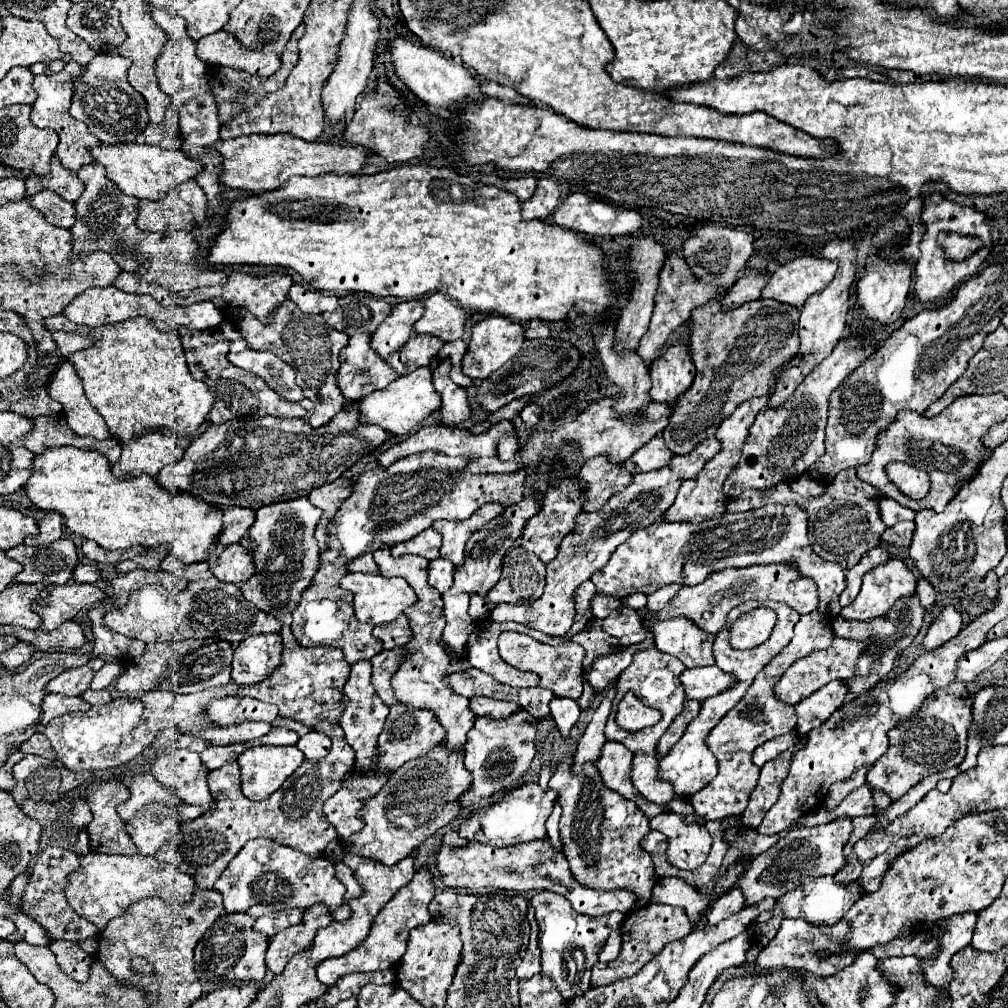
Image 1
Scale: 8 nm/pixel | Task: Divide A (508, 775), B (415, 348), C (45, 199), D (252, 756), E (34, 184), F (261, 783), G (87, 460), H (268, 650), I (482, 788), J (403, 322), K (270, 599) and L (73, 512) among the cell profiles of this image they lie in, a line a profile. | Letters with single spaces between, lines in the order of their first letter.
A I
B
C
D F
E
G L
H
J
K

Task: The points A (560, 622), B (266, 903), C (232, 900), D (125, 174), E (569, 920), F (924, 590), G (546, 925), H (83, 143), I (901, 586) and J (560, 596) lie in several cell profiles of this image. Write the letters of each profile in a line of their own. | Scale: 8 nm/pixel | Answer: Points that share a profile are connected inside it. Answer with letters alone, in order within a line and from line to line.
A J
B C
D
E G
F
H
I

